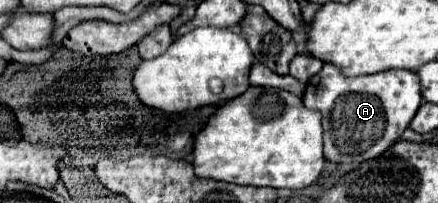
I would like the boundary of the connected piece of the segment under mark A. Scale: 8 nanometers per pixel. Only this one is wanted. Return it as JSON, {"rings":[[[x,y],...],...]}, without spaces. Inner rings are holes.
{"rings":[[[324,65],[304,91],[302,103],[322,113],[324,157],[332,163],[362,163],[382,155],[410,125],[422,103],[420,81],[414,71],[394,69],[374,75],[344,77],[334,65]]]}

